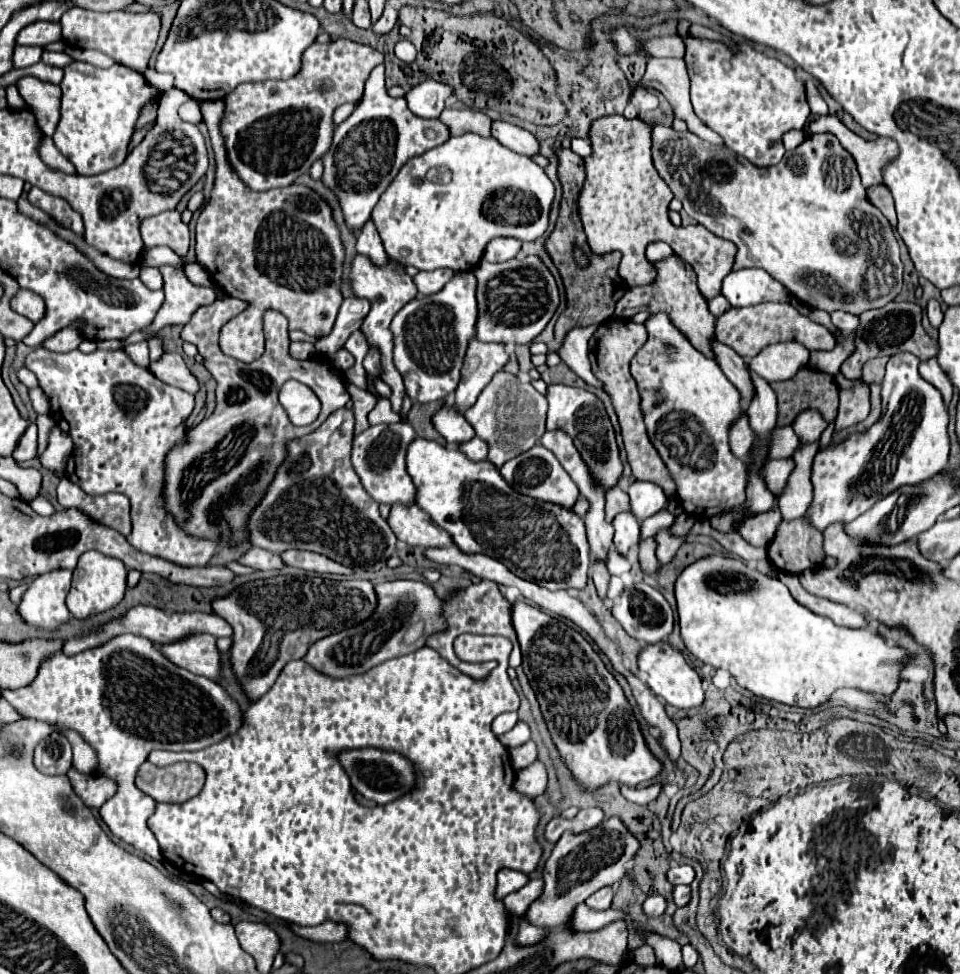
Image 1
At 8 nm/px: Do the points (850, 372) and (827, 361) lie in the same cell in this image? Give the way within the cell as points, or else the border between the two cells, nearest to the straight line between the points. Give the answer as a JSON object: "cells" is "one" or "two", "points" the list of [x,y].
{"cells":"two","points":[[834,375],[840,372],[843,362],[856,350],[854,333]]}

